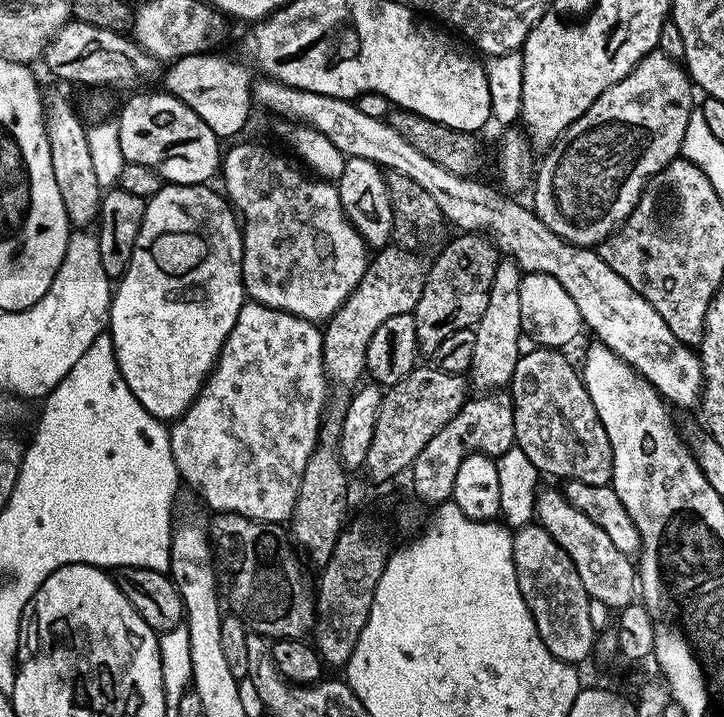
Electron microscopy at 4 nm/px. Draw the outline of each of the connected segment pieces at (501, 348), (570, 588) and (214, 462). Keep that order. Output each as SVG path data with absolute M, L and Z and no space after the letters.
M511 258L501 259L500 265L494 270L494 286L490 286L490 302L486 302L486 310L482 310L482 318L474 326L474 358L470 369L470 384L473 389L504 390L509 387L522 355L521 279L522 270Z
M539 523L517 529L512 539L515 574L523 601L531 611L539 637L546 648L565 664L573 666L592 655L596 629L591 625L591 596L582 583L570 556Z
M246 302L240 307L238 318L230 330L230 334L224 339L224 345L220 351L220 357L216 359L216 366L212 369L200 392L196 395L192 405L180 416L176 417L171 425L168 441L174 454L176 469L180 472L181 481L185 485L200 491L200 496L213 509L213 513L233 512L239 516L245 516L247 520L258 520L261 524L280 524L291 517L298 492L302 486L302 476L306 470L308 459L308 404L325 404L330 400L330 381L324 373L324 334L313 321L303 320L289 312L274 310L270 306L262 306Z

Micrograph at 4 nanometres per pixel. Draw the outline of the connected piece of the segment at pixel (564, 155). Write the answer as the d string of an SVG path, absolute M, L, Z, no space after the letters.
M659 50L643 56L634 66L634 70L630 70L630 74L626 74L626 78L622 78L617 84L611 84L609 88L592 103L590 110L586 110L586 114L582 114L582 118L574 121L574 123L556 139L555 144L543 153L544 161L542 161L541 164L539 161L538 167L535 169L534 187L531 189L531 192L533 192L530 204L535 211L536 217L546 226L550 226L550 230L554 230L554 234L558 234L558 238L562 238L566 242L577 244L580 248L599 246L607 236L612 235L612 233L628 219L628 215L634 210L634 206L640 200L640 195L644 193L644 187L648 185L648 181L651 180L652 176L661 172L669 162L677 159L677 157L681 155L687 123L690 122L694 109L692 92L694 93L694 85L683 63L681 63L679 59L668 57L664 52Z

